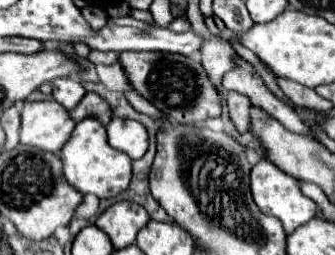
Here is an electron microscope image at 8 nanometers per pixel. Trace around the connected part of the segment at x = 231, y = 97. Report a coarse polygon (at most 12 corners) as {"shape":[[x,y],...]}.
{"shape":[[227,94],[229,118],[239,134],[251,130],[249,98]]}

